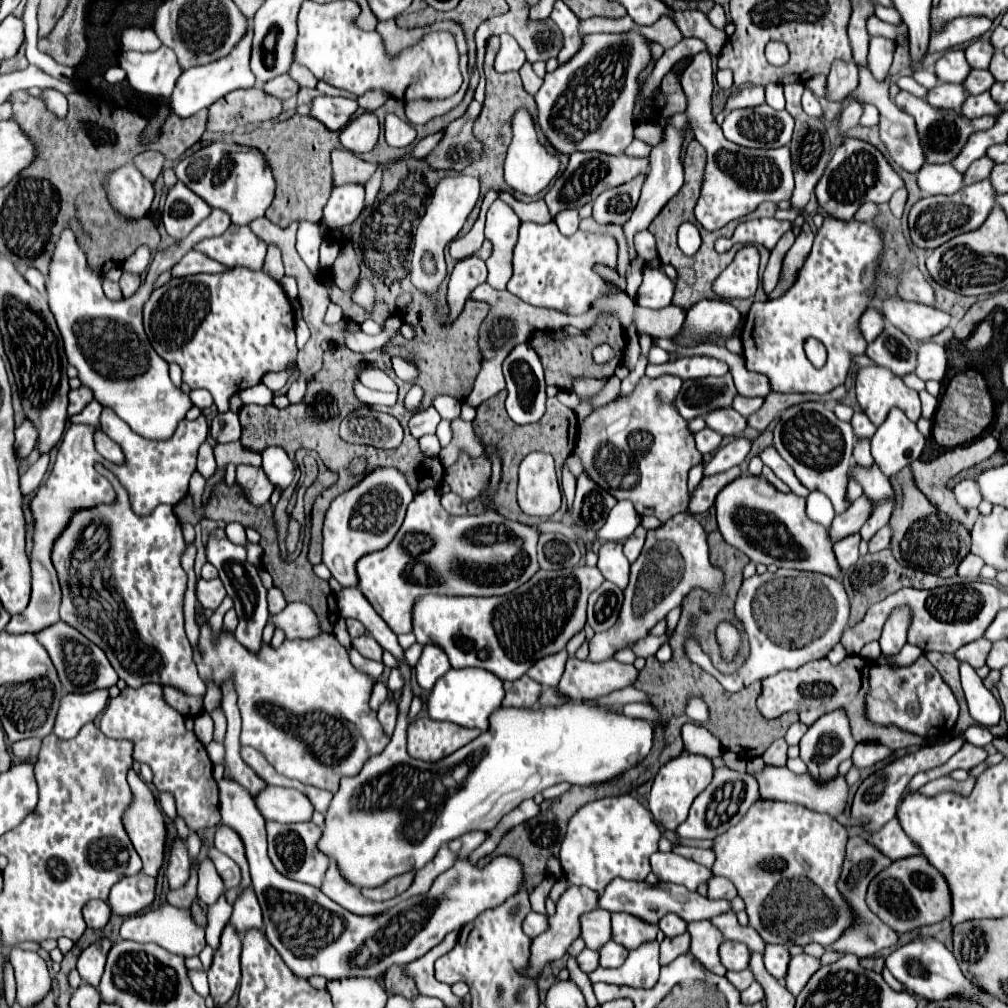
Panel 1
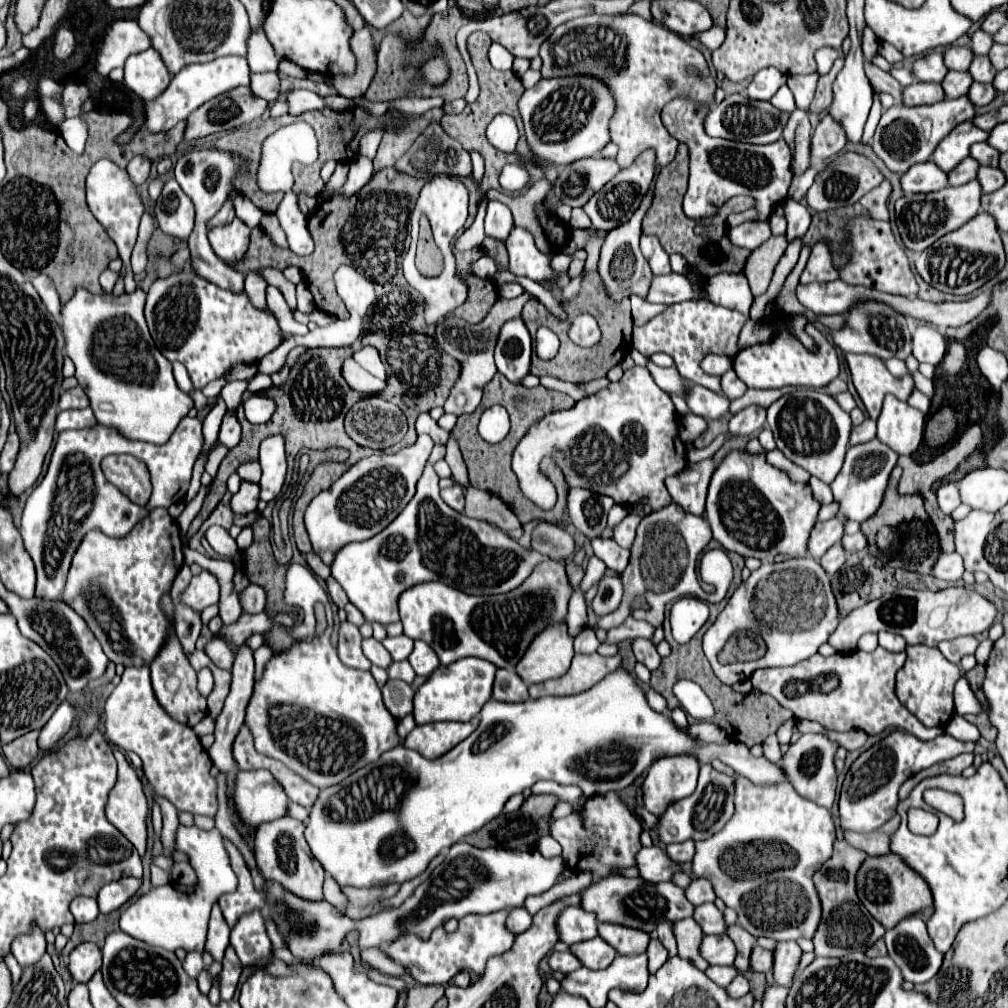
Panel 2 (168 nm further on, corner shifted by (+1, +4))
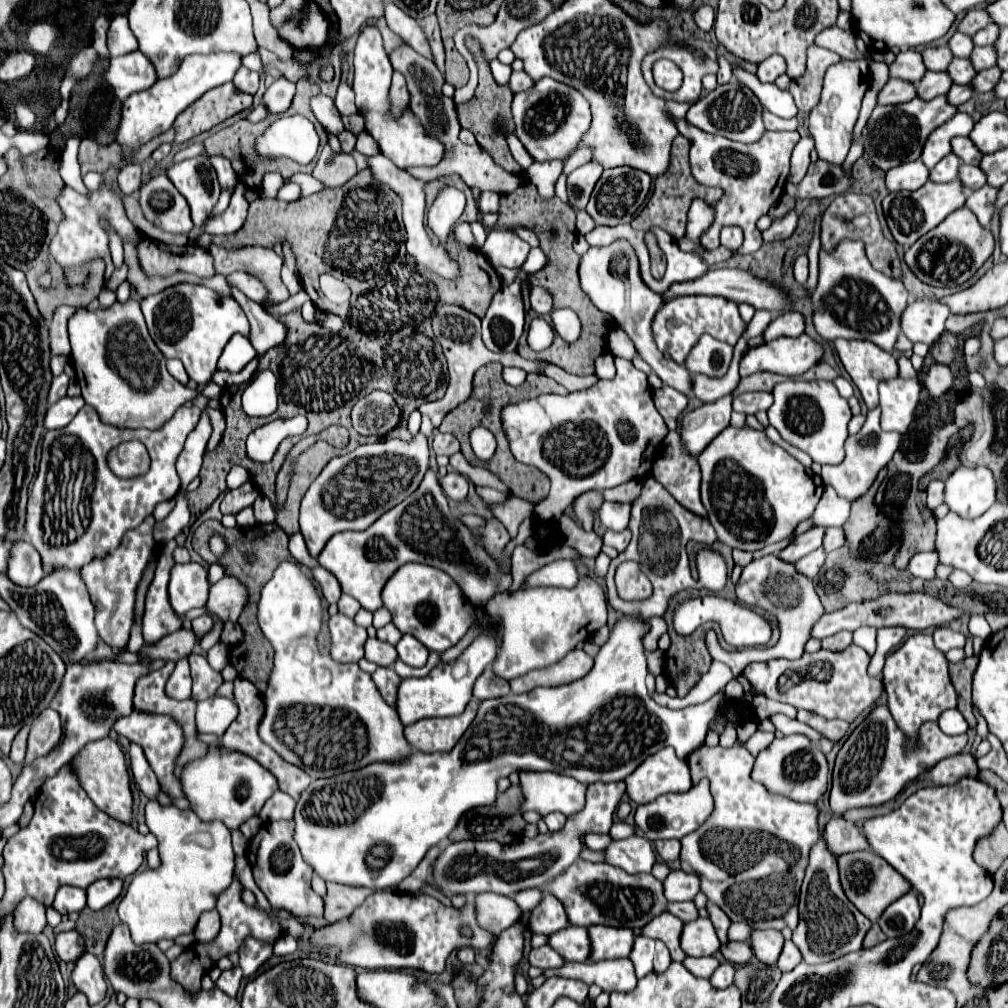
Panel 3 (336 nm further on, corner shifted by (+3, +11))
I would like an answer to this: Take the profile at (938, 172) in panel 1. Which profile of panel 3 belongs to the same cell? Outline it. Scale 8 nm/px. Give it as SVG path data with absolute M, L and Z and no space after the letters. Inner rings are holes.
M906 162L904 166L896 166L886 172L886 186L890 192L900 190L916 190L928 182L930 170L924 166L924 162Z

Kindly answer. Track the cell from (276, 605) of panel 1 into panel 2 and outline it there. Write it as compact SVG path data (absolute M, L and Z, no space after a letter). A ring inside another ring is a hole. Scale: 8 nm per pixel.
M248 585L244 591L240 591L238 599L240 599L240 607L242 613L262 613L264 611L264 601L266 593L262 591L262 587L258 585Z

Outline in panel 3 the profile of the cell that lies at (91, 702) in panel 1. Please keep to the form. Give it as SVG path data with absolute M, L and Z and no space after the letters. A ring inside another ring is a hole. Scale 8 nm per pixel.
M48 708L40 716L36 716L30 728L30 736L28 736L26 764L36 760L38 756L48 754L60 742L60 736L62 736L62 722L56 710Z

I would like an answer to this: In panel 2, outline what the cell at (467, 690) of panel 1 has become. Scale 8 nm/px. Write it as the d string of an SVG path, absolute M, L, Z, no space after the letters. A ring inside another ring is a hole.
M466 657L454 661L452 665L440 665L426 683L422 683L414 695L414 721L416 725L436 723L436 721L470 721L490 699L490 689L494 683L496 665L486 659Z

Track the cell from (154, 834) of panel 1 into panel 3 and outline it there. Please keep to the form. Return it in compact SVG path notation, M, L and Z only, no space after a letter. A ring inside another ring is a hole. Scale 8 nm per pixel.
M108 736L102 740L90 742L84 750L78 752L78 756L72 762L76 766L76 774L80 778L80 784L88 792L92 802L108 816L112 816L124 824L130 824L132 822L132 806L134 806L132 784L130 784L126 758L124 758L124 752L120 750L118 742Z

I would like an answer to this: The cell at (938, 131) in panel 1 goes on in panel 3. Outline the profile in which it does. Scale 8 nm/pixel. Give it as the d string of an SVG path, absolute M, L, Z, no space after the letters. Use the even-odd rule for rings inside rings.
M838 26L826 28L816 36L816 46L832 50L836 54L840 54L844 60L862 60L864 54L856 48L856 36L854 32L846 32L840 30Z

